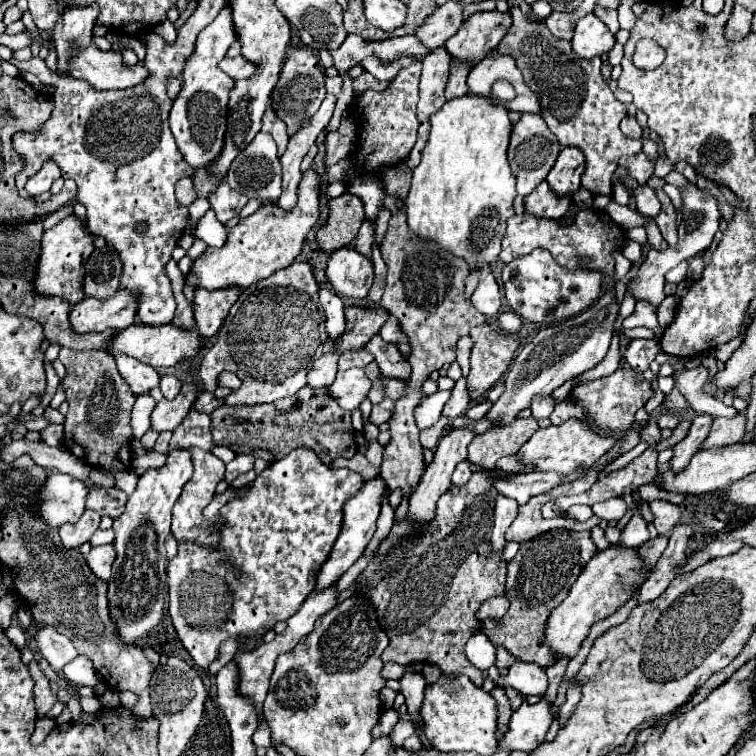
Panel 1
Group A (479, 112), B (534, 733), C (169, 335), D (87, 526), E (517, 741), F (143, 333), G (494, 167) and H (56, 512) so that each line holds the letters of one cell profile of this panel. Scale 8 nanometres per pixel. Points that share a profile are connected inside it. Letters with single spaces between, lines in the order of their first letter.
A G
B E
C F
D
H

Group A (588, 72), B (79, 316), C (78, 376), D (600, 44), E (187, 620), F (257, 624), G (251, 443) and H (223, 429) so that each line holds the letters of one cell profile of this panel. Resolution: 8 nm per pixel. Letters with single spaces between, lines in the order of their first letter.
A
B
C
D
E F
G H

